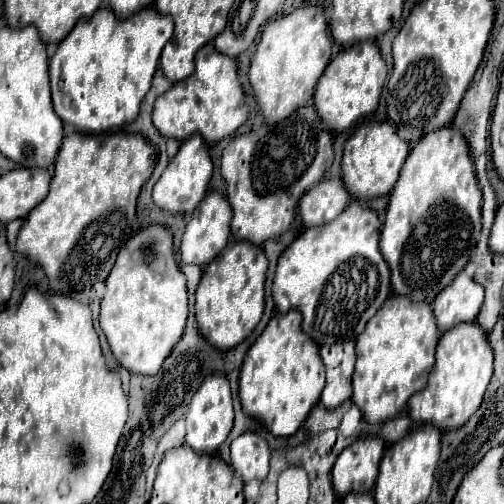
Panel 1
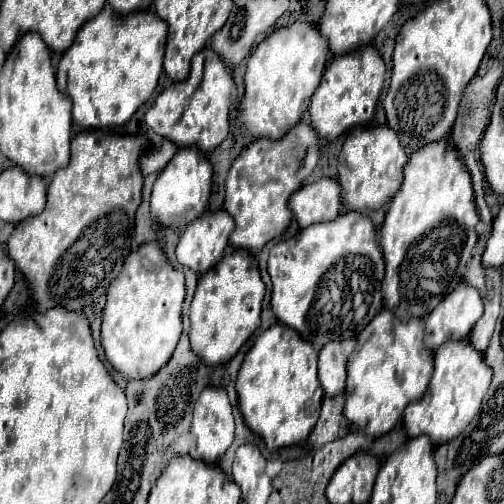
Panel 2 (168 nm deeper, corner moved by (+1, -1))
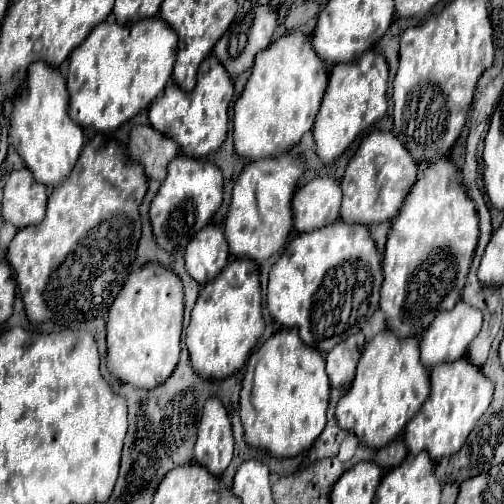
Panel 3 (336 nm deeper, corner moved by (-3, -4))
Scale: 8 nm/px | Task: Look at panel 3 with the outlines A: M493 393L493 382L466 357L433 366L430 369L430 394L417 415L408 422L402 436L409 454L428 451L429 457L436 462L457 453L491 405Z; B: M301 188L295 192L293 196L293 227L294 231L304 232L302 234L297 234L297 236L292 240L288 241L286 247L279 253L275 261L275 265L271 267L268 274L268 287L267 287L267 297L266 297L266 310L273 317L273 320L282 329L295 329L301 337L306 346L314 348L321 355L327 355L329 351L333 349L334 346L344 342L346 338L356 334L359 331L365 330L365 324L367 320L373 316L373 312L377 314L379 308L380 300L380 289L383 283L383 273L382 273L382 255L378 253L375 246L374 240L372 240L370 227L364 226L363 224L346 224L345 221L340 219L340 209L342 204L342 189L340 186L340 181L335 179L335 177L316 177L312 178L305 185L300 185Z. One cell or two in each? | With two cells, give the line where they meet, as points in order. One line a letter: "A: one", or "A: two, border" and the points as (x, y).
A: one
B: two, border (339, 219), (322, 228), (304, 233)

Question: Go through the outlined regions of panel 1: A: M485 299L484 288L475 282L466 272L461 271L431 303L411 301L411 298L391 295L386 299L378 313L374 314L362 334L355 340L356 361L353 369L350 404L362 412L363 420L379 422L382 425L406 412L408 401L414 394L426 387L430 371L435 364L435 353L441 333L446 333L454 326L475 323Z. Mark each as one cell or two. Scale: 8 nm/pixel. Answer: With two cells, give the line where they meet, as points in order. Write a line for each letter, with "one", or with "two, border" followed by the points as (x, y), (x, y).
A: two, border (431, 303), (430, 307), (437, 330), (440, 333)

